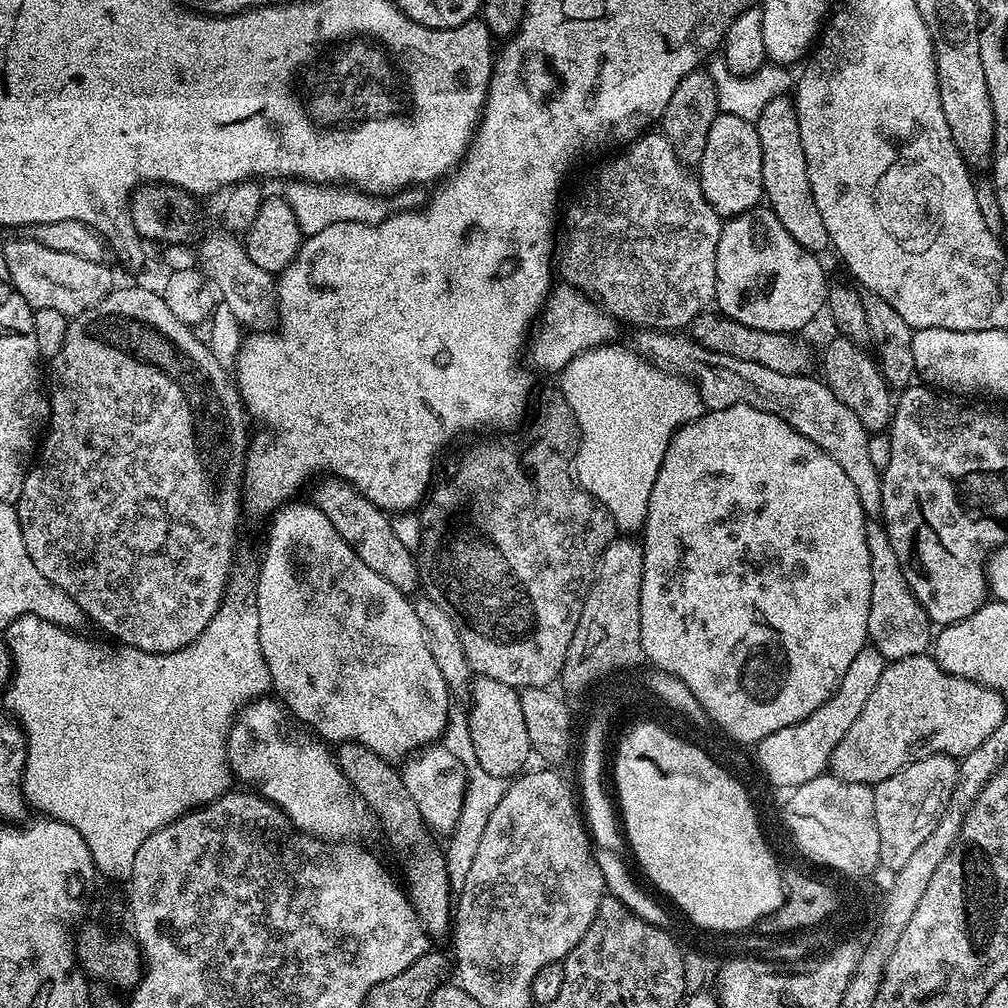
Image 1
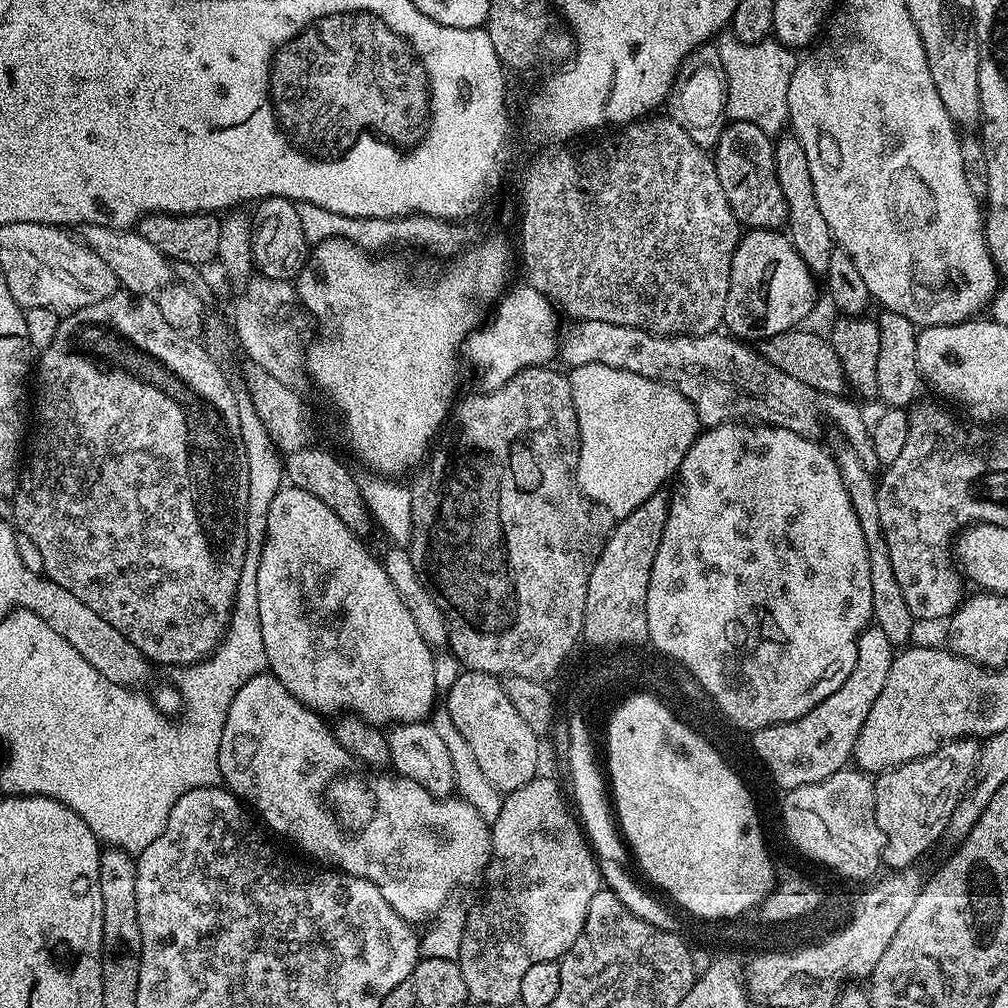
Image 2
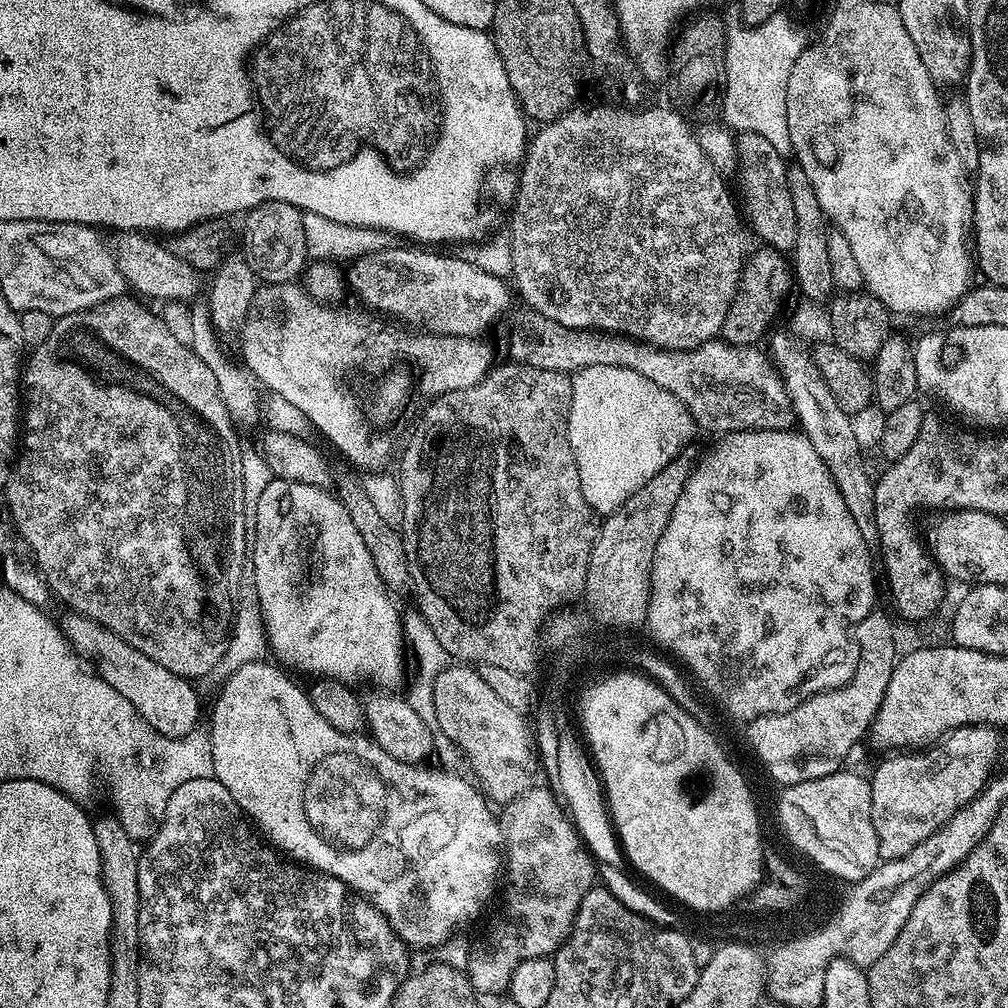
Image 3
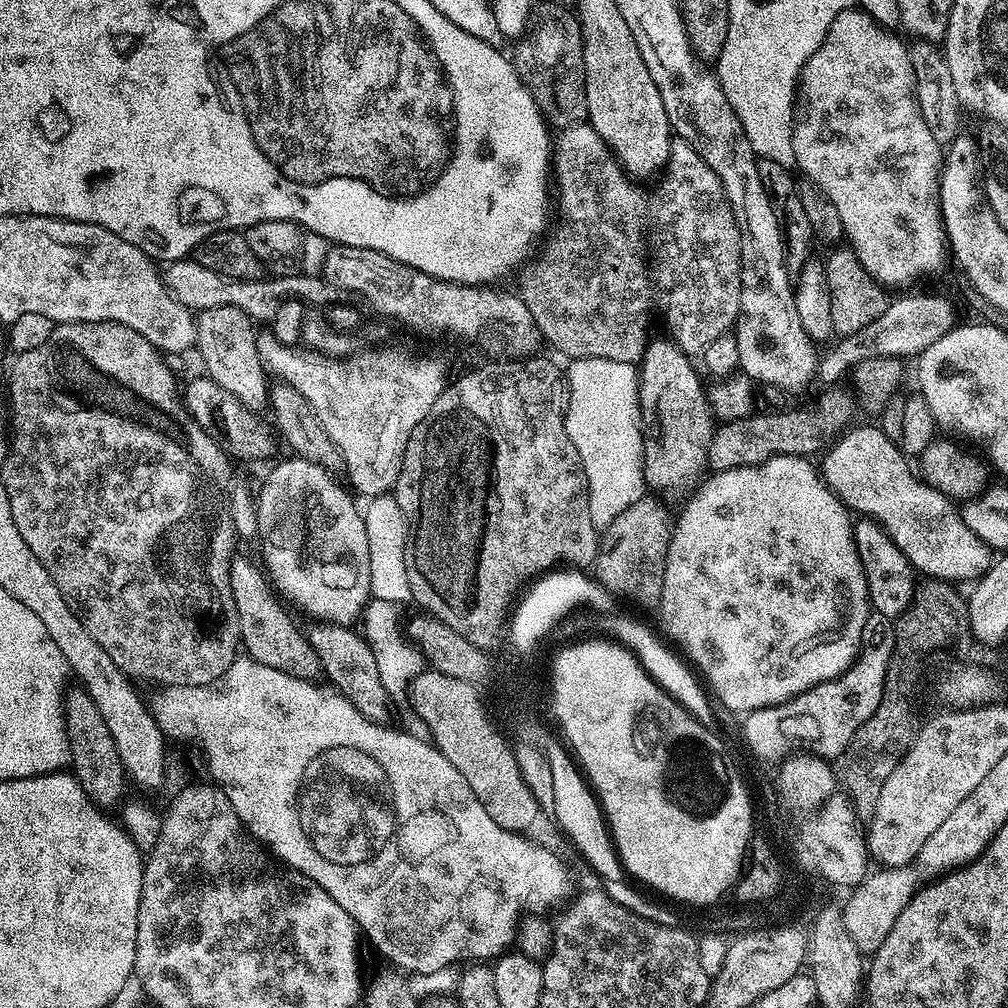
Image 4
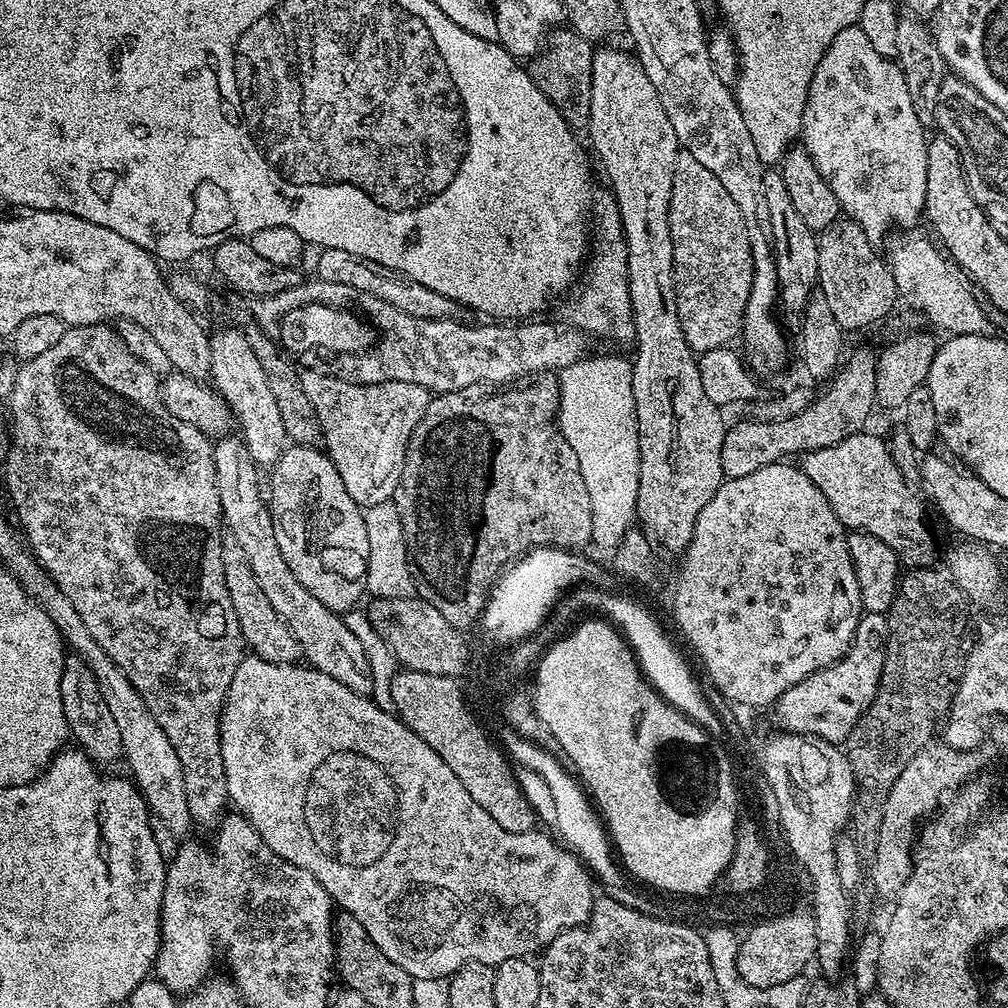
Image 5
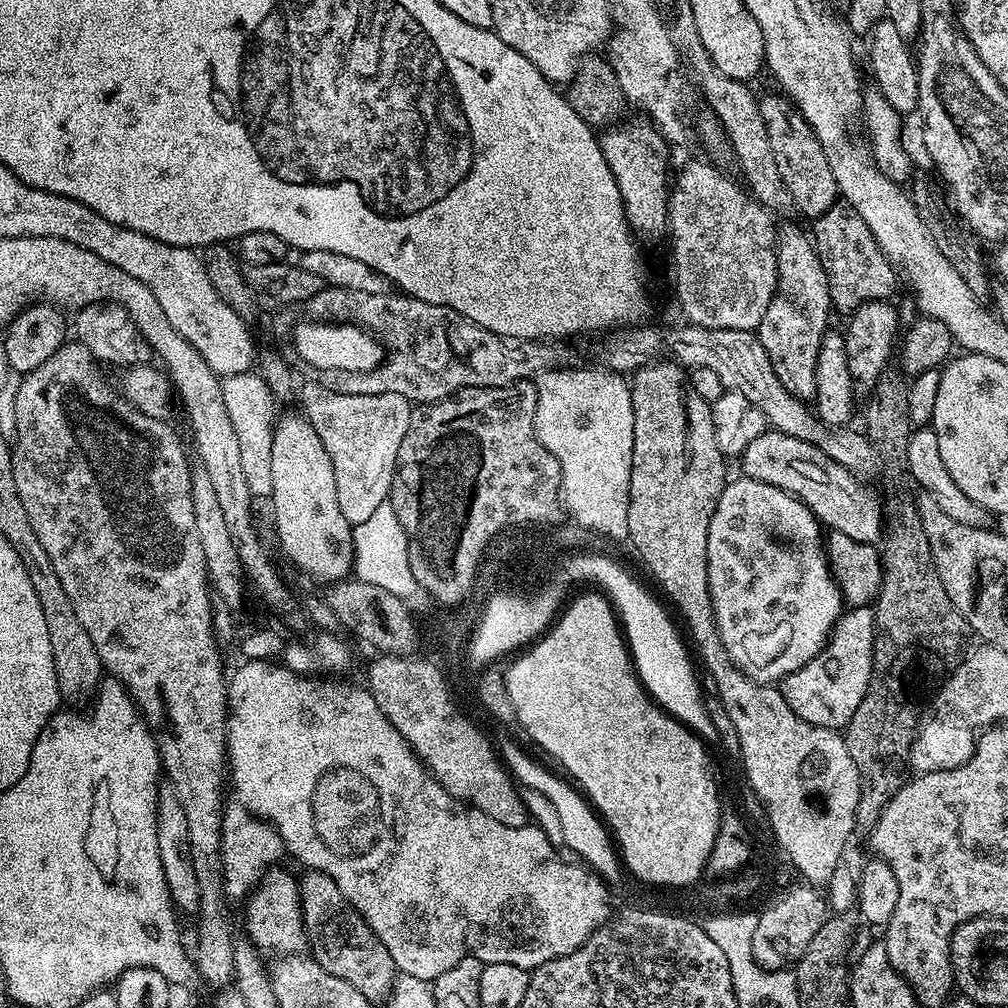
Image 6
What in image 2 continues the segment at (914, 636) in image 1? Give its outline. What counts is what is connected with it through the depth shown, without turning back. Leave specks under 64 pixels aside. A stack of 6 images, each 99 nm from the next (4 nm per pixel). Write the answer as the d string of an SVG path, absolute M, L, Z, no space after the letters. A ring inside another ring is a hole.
M840 446L840 449L834 452L834 459L846 486L846 494L850 494L850 506L854 506L854 514L858 514L858 522L866 538L867 554L870 559L872 615L875 627L880 628L894 646L905 645L912 637L916 619L906 606L906 600L902 596L901 587L898 586L897 576L890 562L889 546L885 535L882 534L882 522L878 518L877 479L874 476L872 478L871 469L865 467L852 448Z

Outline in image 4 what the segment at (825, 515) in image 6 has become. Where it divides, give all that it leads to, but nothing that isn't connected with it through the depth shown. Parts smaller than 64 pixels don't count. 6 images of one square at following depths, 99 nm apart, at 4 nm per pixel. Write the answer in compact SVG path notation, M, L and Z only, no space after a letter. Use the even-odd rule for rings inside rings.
M872 426L872 428L856 427L849 427L837 439L841 440L836 445L833 443L823 453L825 456L824 464L822 463L822 475L824 481L836 493L837 498L853 513L864 518L871 518L881 525L896 543L898 550L902 550L902 554L906 554L913 569L921 577L947 582L960 582L956 580L975 582L981 576L985 576L994 563L993 549L989 548L986 542L982 542L982 538L978 538L978 534L974 530L970 530L970 526L958 511L952 497L946 496L936 488L924 483L913 469L912 473L908 469L909 457L904 455L899 443L891 440L881 428L878 426Z

